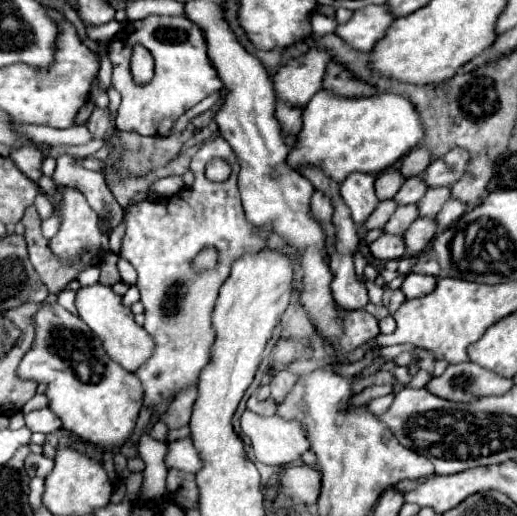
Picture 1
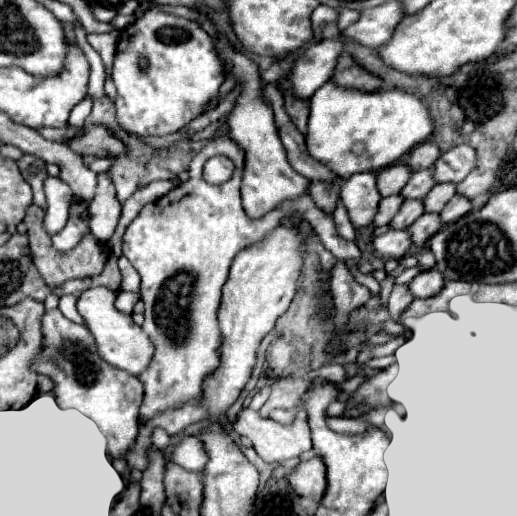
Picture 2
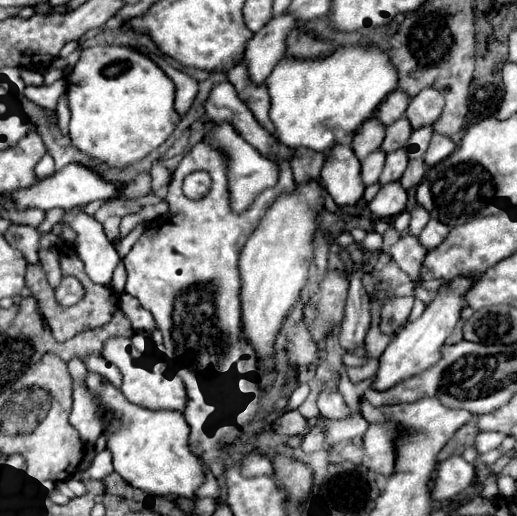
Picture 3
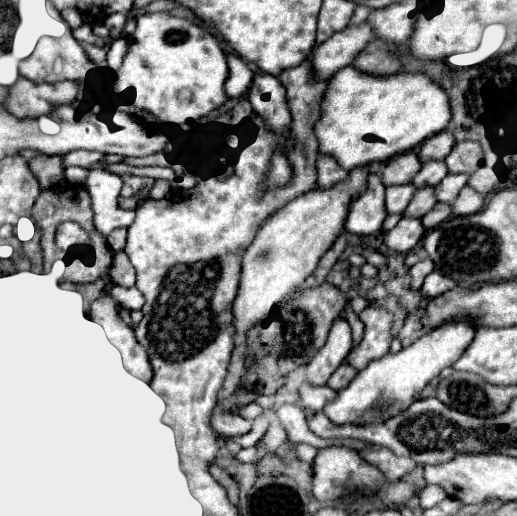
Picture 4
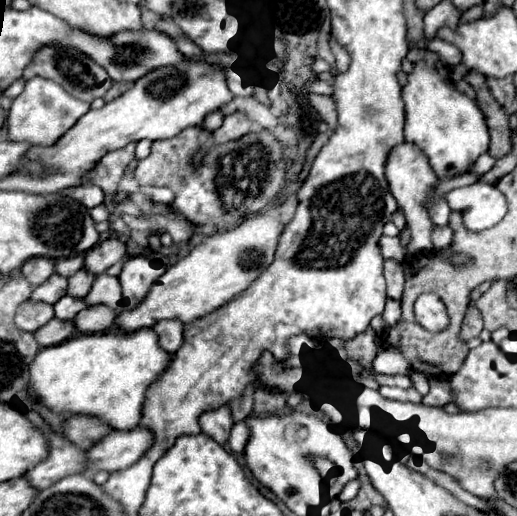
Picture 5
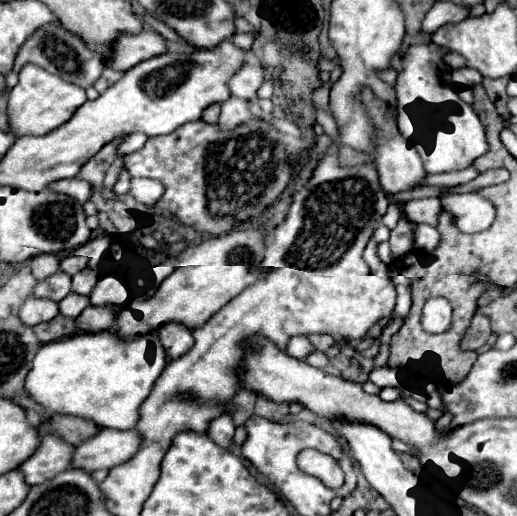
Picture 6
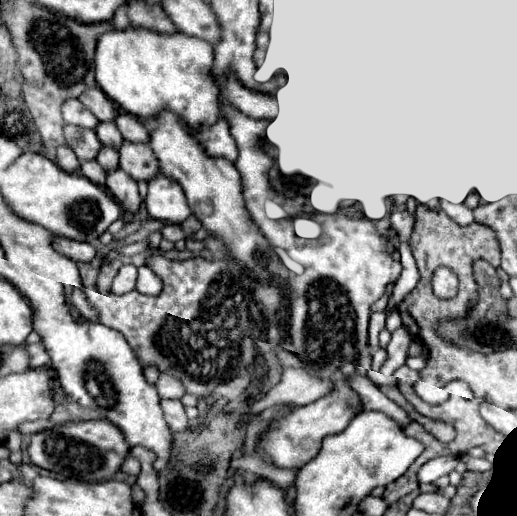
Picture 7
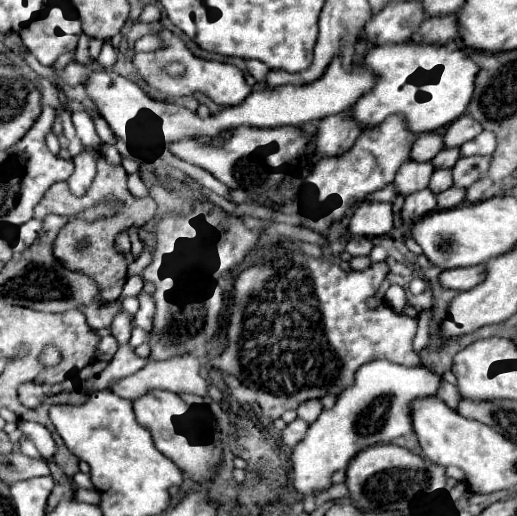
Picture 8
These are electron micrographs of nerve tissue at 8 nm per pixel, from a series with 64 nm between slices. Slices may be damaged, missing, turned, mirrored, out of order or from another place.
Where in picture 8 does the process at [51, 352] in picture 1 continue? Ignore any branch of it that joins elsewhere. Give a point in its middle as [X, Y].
[134, 479]

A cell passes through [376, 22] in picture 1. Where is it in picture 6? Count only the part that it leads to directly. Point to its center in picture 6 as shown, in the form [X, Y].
[53, 454]

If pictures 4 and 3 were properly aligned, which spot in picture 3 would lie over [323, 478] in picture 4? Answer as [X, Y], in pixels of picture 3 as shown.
[383, 451]

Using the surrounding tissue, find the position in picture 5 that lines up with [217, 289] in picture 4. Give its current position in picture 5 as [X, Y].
[306, 236]

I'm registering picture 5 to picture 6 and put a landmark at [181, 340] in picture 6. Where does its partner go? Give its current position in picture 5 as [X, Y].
[173, 342]

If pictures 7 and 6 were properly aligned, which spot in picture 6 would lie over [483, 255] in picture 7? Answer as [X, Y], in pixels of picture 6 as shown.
[459, 356]

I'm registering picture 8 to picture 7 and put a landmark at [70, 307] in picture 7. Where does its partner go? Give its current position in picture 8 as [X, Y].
[421, 343]

